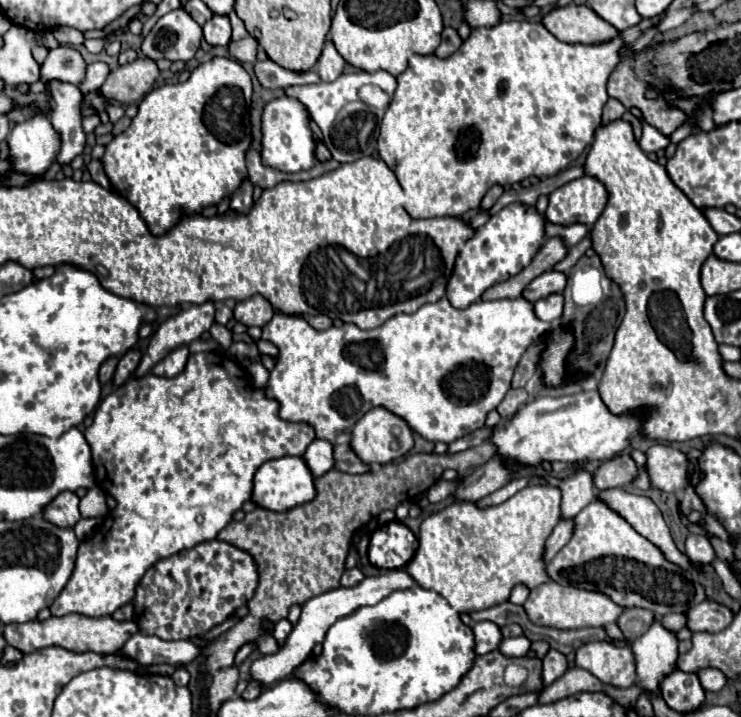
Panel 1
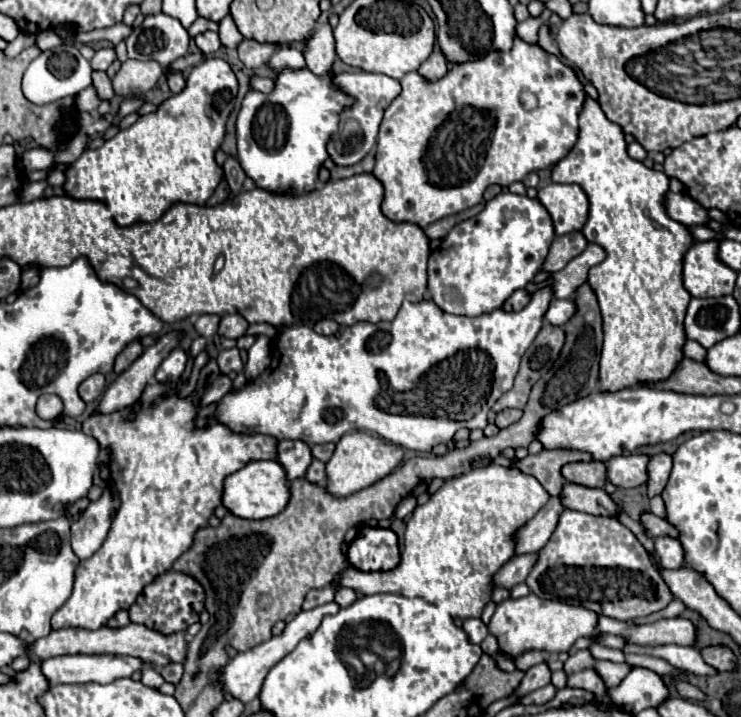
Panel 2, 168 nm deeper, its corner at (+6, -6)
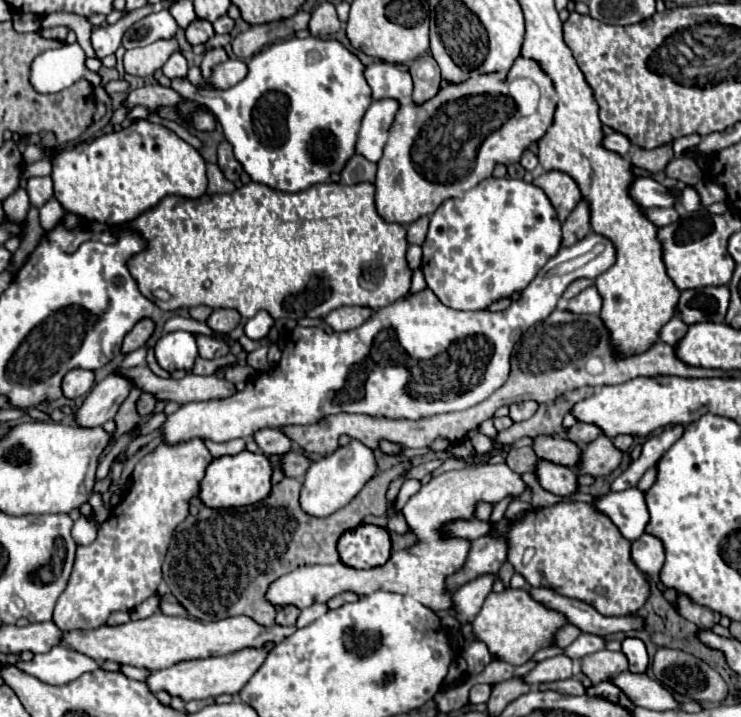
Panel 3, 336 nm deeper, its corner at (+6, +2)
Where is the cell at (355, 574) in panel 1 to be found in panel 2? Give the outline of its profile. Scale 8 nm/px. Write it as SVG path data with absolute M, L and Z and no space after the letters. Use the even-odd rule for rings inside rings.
M340 587L340 589L336 591L336 595L334 595L334 601L336 601L340 607L348 607L348 605L352 605L356 599L358 599L358 595L356 595L352 589L348 589L348 587Z

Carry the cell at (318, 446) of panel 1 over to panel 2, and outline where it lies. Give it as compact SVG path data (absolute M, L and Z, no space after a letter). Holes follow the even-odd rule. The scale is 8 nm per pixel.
M278 441L278 455L276 461L284 467L286 477L298 479L304 477L308 465L312 463L310 447L302 441Z

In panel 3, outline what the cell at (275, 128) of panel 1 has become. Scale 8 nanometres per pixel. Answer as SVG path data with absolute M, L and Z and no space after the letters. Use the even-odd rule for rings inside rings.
M292 37L288 41L274 43L254 55L248 63L246 79L226 91L202 89L190 83L186 77L172 79L172 89L186 99L206 105L220 119L224 135L234 147L234 157L242 163L252 181L262 183L274 191L300 193L316 183L328 181L328 177L342 171L346 161L354 155L360 121L372 103L372 91L362 71L364 65L360 59L338 41L318 37ZM316 137L322 137L322 143L314 143Z

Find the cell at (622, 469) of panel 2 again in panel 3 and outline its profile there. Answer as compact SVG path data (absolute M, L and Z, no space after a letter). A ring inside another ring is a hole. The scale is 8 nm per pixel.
M600 435L590 443L590 447L584 447L582 451L582 461L576 467L576 473L588 473L594 477L604 477L610 475L616 467L622 463L622 451L616 449L616 445Z

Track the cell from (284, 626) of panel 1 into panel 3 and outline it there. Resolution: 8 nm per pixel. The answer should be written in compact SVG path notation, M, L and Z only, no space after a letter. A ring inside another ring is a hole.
M286 605L286 607L280 607L280 609L278 609L278 617L276 617L276 623L282 626L294 626L300 613L301 611L296 609L294 605Z

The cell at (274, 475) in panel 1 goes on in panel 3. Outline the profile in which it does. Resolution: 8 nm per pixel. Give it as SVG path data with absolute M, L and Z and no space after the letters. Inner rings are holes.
M242 451L238 455L226 455L218 457L210 463L206 477L202 479L202 491L200 499L214 509L230 509L230 507L244 507L254 505L262 499L266 499L272 491L272 471L274 465L268 455L264 453L252 453Z

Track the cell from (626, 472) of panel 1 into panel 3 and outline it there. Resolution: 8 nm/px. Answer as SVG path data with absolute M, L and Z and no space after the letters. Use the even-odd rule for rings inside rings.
M538 437L534 441L534 451L538 459L564 465L564 467L576 467L582 459L582 447L576 443L570 443L562 437Z

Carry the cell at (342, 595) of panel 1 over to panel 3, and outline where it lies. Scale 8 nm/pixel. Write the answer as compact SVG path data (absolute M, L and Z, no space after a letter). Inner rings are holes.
M264 643L260 647L244 647L236 653L230 655L222 655L222 657L208 657L208 659L194 659L194 661L182 661L176 663L174 667L162 669L162 671L154 671L148 677L148 687L150 691L168 691L170 695L178 695L184 701L192 701L192 699L206 699L206 697L218 697L222 693L230 693L230 695L238 695L244 685L252 679L252 675L260 669L260 665L264 663L264 659L268 657L270 649L274 647L274 643Z

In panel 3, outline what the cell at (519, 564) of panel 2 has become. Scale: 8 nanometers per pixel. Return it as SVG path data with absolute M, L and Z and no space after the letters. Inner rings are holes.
M486 573L486 575L480 575L478 579L472 579L470 583L462 585L460 589L454 591L454 607L458 611L460 623L472 621L474 615L478 615L484 599L492 591L492 585L496 579L498 579L498 575Z

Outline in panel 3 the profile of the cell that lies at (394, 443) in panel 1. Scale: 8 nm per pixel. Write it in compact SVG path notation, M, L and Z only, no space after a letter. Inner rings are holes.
M352 439L348 445L338 447L332 455L326 455L312 463L302 483L302 493L300 493L302 509L314 517L326 517L342 509L346 503L350 503L356 497L356 493L364 487L364 483L374 477L376 469L378 467L376 467L374 451L366 447L362 441Z

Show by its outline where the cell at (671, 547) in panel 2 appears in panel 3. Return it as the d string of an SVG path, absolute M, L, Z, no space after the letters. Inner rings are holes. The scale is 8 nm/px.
M644 533L642 537L638 537L634 543L632 543L632 559L634 563L638 563L638 569L650 577L656 577L666 561L666 555L664 555L664 545L658 537L650 535L650 533Z

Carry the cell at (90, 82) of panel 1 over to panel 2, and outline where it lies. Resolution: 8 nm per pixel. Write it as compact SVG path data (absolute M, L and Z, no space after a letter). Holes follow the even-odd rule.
M102 47L102 49L98 49L96 55L92 57L90 65L92 65L92 69L106 71L108 65L110 65L114 59L116 59L116 51L114 51L114 47Z

